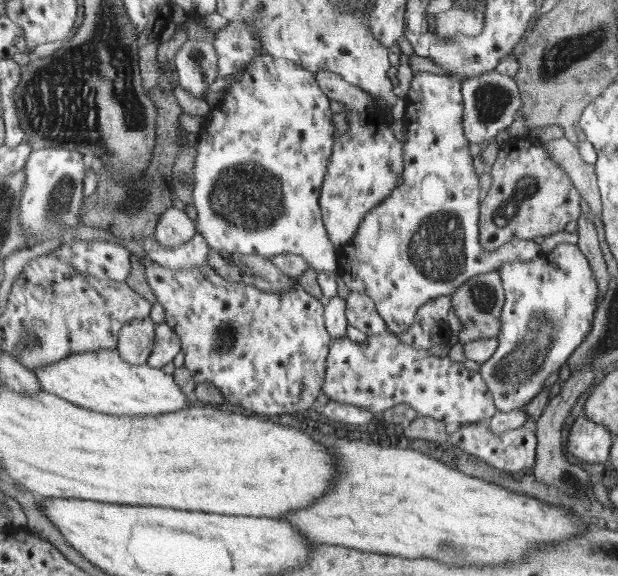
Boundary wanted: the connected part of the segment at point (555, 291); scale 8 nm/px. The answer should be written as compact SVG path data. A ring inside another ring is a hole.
M560 242L547 253L539 253L528 262L502 263L496 271L502 279L504 291L502 327L496 338L496 352L490 360L482 364L479 371L493 393L496 409L500 412L510 412L522 408L538 395L543 388L544 379L556 369L560 369L569 355L586 338L592 326L597 307L596 296L599 294L591 267L576 244Z

